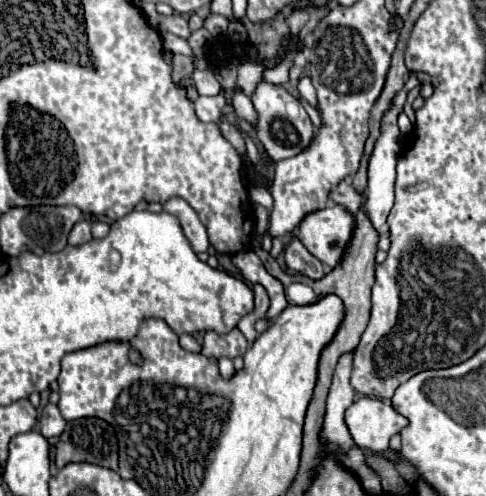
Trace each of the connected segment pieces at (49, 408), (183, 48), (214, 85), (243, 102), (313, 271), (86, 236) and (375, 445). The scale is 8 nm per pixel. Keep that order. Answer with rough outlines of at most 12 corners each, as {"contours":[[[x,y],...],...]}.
{"contours":[[[55,404],[41,412],[39,426],[45,438],[61,436],[65,420]],[[161,34],[163,48],[193,56],[187,40],[169,34]],[[193,72],[201,96],[217,96],[221,84],[209,72]],[[241,92],[233,96],[237,118],[257,126],[255,106]],[[297,238],[285,262],[311,280],[325,276],[323,264]],[[75,224],[69,234],[71,246],[81,246],[91,240],[91,224]],[[359,398],[345,414],[359,448],[383,452],[407,426],[387,400]]]}

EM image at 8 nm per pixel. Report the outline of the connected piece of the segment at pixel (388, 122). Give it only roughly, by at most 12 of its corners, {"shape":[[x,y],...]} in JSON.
{"shape":[[411,74],[383,114],[381,136],[369,158],[365,214],[381,234],[395,202],[395,164],[401,156],[397,116]]}

